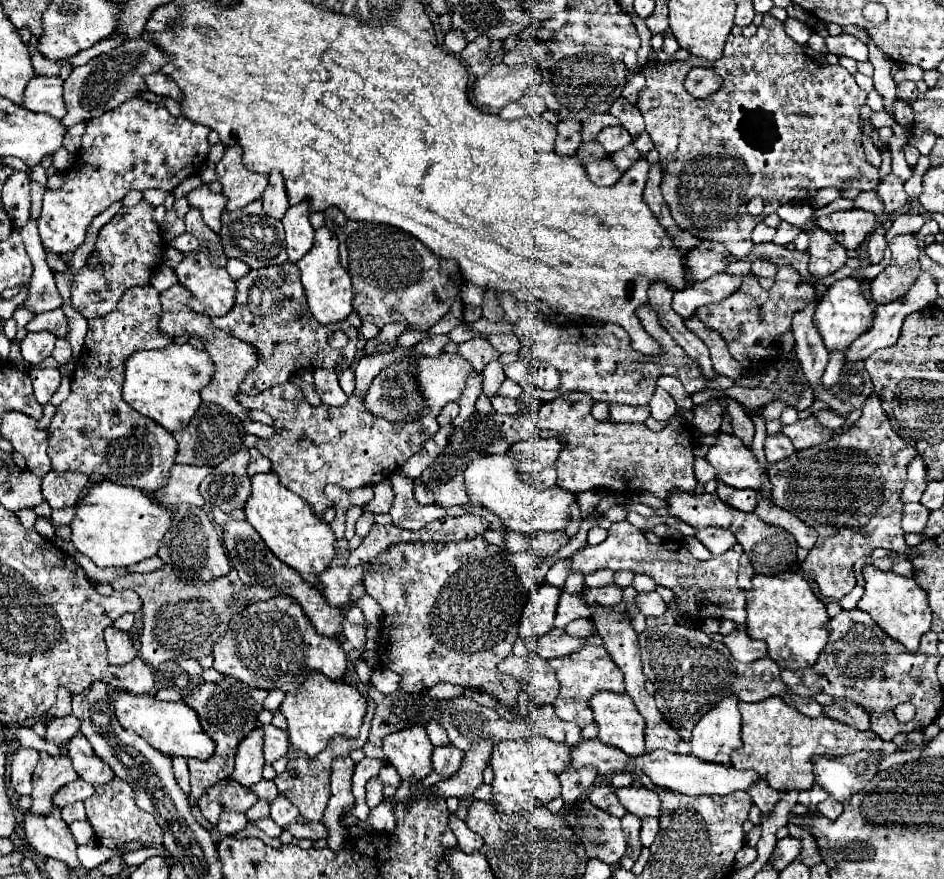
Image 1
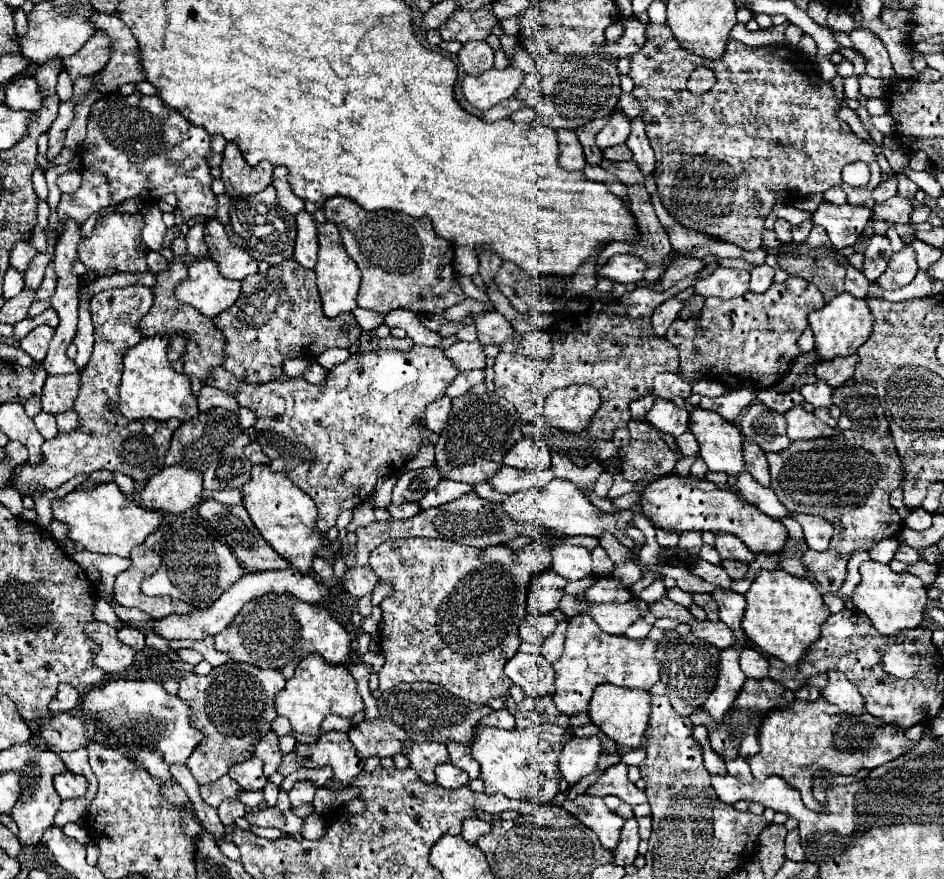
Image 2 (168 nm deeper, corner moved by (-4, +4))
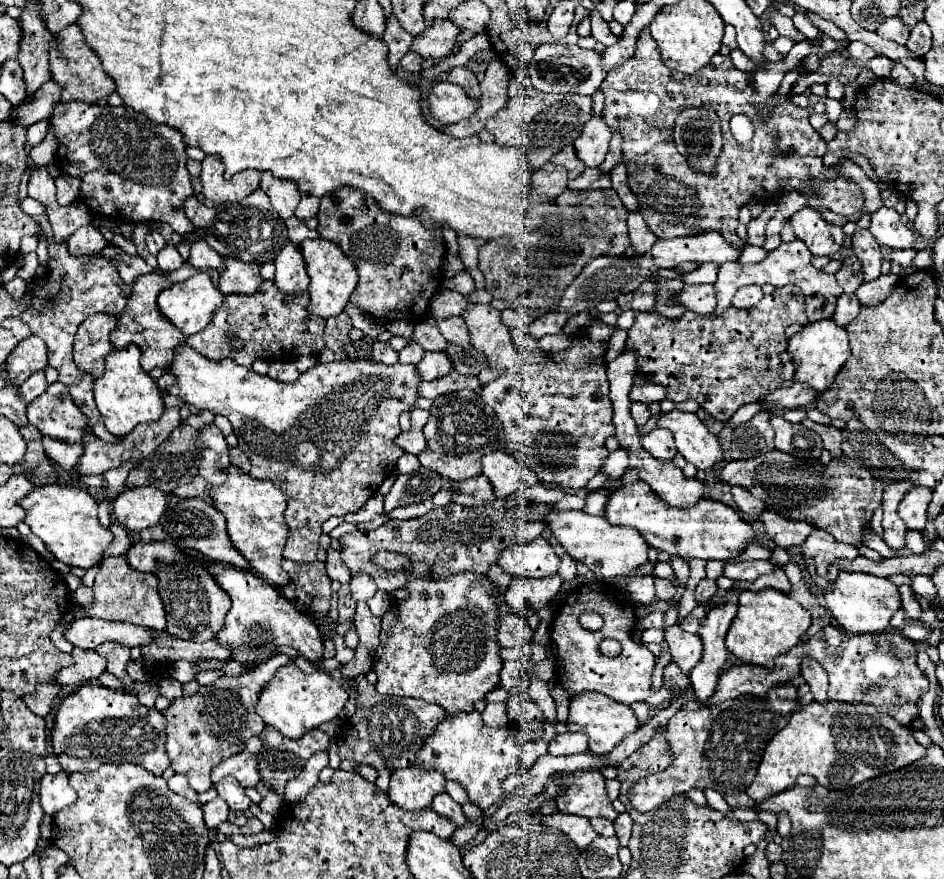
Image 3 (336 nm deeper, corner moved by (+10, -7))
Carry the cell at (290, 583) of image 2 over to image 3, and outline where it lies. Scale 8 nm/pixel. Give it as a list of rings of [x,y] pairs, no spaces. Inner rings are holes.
[[[78,618],[66,632],[66,638],[78,648],[96,648],[102,642],[116,642],[128,648],[150,646],[156,642],[156,630],[128,622],[108,622],[98,618]]]

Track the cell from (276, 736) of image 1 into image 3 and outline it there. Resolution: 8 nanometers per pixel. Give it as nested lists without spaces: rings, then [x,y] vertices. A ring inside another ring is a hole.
[[[242,750],[236,756],[230,756],[228,760],[220,762],[214,770],[212,770],[212,780],[214,784],[224,778],[224,776],[234,776],[244,788],[256,788],[256,784],[260,782],[258,778],[258,760],[256,754]]]

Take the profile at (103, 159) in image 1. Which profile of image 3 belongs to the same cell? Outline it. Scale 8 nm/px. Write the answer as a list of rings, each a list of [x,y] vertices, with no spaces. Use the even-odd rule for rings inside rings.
[[[70,102],[66,106],[58,104],[52,116],[54,134],[58,138],[58,162],[62,172],[76,176],[82,180],[78,200],[86,204],[86,208],[96,216],[114,218],[120,216],[130,224],[138,222],[166,222],[180,236],[194,230],[194,224],[186,218],[182,210],[182,202],[194,194],[190,184],[190,174],[186,170],[186,144],[182,134],[172,126],[154,124],[144,114],[130,110],[128,106],[98,106],[98,104],[82,104]]]

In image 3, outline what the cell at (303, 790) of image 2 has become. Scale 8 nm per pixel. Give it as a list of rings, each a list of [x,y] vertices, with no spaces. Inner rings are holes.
[[[322,752],[314,754],[306,762],[304,770],[294,780],[290,780],[286,784],[286,788],[284,788],[284,802],[300,802],[302,798],[306,798],[306,794],[318,782],[318,774],[320,774],[320,770],[324,766],[328,766],[328,754],[322,754]]]

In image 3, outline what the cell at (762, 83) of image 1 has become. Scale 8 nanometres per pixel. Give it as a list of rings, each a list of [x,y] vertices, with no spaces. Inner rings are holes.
[[[642,34],[636,42],[634,56],[622,62],[614,74],[608,74],[602,82],[602,90],[606,94],[604,118],[610,128],[624,134],[628,184],[638,198],[646,224],[658,238],[676,238],[718,230],[722,238],[730,242],[730,246],[738,246],[738,250],[742,250],[746,244],[736,236],[736,228],[740,224],[738,212],[742,206],[746,206],[750,200],[780,202],[780,198],[788,192],[806,192],[808,196],[816,196],[816,182],[834,180],[838,176],[844,176],[846,180],[860,186],[864,194],[864,206],[852,216],[838,216],[832,210],[822,210],[820,214],[826,222],[844,226],[850,220],[860,220],[864,212],[876,212],[878,206],[882,206],[876,184],[858,164],[852,160],[840,160],[832,166],[824,164],[828,142],[810,126],[806,108],[792,104],[790,96],[776,104],[778,94],[768,96],[764,102],[752,104],[750,100],[756,96],[756,88],[752,82],[746,82],[750,74],[738,70],[730,56],[716,54],[700,72],[686,76],[670,70],[662,62],[654,40],[648,34]],[[699,106],[712,106],[720,118],[722,136],[726,138],[726,144],[716,158],[714,174],[692,172],[686,156],[678,154],[674,148],[672,132],[676,116],[687,107]],[[762,108],[770,110],[770,118],[764,120],[760,116]],[[734,114],[746,114],[754,124],[754,136],[747,144],[740,145],[730,140],[728,122]],[[774,132],[780,136],[780,144],[770,144]]]

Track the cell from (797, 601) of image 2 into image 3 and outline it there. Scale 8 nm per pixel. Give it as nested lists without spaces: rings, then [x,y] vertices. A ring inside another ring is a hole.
[[[762,588],[760,592],[742,592],[738,598],[738,614],[726,634],[726,648],[742,662],[770,668],[776,656],[786,654],[800,642],[810,624],[812,618],[808,610],[780,590]]]

